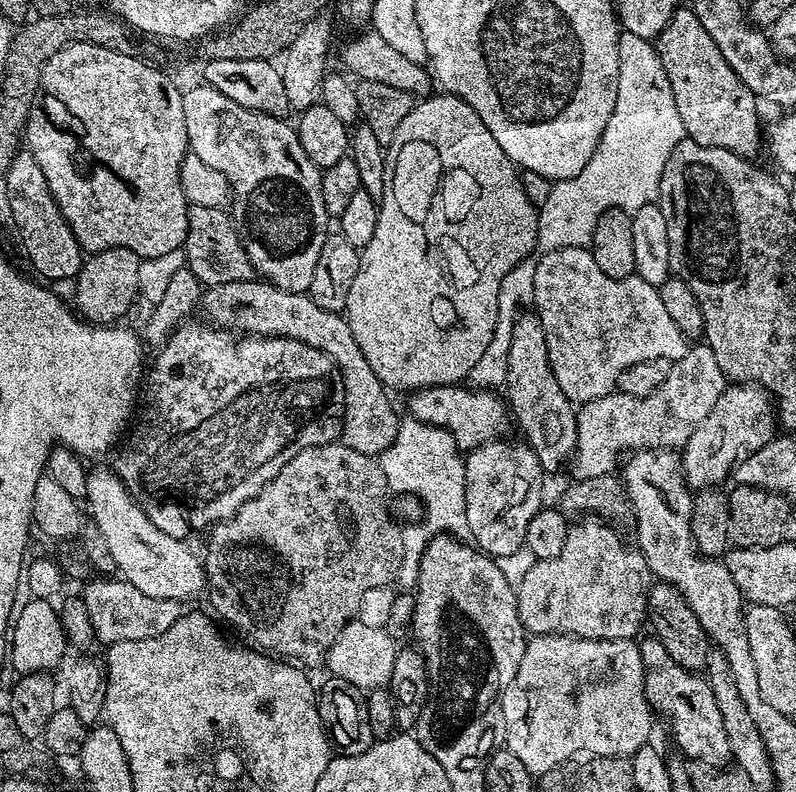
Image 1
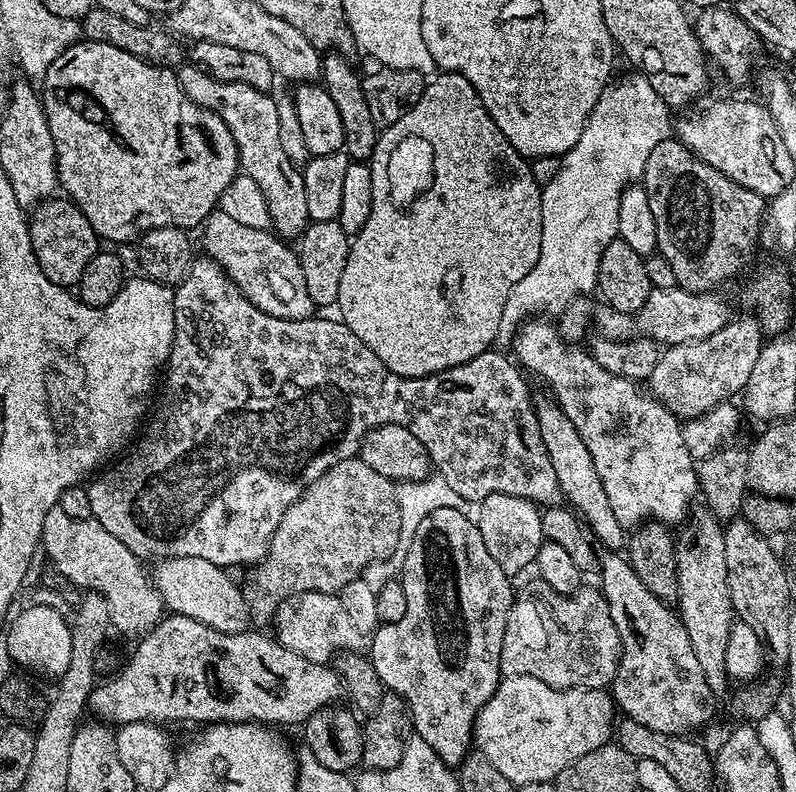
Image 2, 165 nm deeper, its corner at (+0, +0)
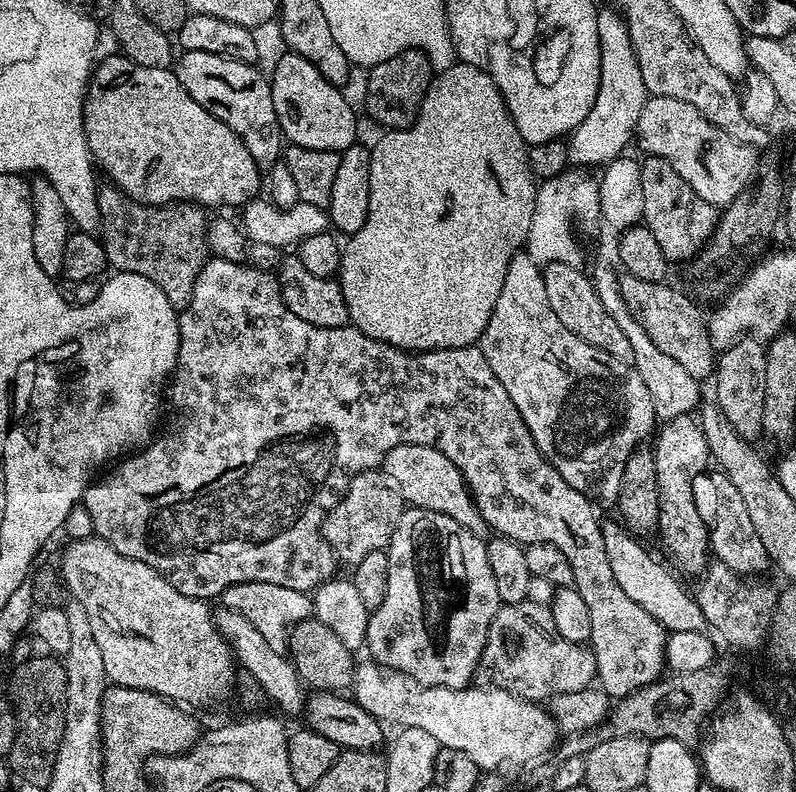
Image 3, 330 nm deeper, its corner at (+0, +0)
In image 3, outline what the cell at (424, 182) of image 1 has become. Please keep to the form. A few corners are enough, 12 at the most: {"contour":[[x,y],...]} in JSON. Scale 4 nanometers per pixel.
{"contour":[[490,74],[370,148],[351,327],[473,347],[538,180]]}

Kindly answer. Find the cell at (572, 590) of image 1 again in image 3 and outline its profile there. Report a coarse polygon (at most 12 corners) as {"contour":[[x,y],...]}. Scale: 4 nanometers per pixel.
{"contour":[[503,605],[476,676],[524,700],[593,687],[549,605]]}

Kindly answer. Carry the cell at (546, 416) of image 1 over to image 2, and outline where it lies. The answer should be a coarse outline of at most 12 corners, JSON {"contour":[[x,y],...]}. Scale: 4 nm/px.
{"contour":[[551,398],[535,401],[561,497],[597,545],[620,550],[594,458]]}

